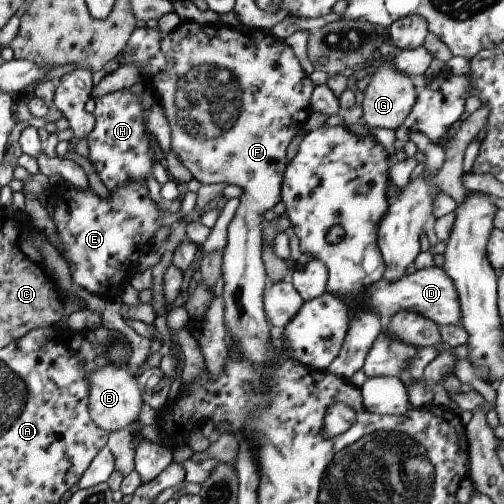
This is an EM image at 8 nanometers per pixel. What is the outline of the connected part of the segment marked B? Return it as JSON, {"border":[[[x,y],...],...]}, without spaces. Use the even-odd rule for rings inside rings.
{"border":[[[107,363],[88,374],[88,415],[100,429],[108,433],[125,429],[125,426],[137,419],[141,403],[136,379],[125,366]]]}

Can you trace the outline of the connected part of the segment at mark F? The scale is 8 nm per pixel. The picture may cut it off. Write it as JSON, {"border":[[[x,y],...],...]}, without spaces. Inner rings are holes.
{"border":[[[182,21],[176,26],[175,30],[170,32],[161,32],[159,29],[150,29],[144,25],[138,24],[129,35],[123,50],[119,54],[119,63],[127,65],[137,65],[140,71],[146,74],[143,83],[149,86],[154,95],[154,100],[160,104],[167,124],[170,128],[170,151],[175,158],[189,170],[190,175],[196,178],[201,184],[222,183],[225,185],[235,185],[240,188],[239,204],[226,227],[226,243],[222,250],[222,274],[224,280],[222,299],[224,304],[223,316],[224,327],[226,328],[227,348],[239,351],[242,357],[247,357],[252,363],[268,363],[272,355],[270,346],[269,332],[271,326],[264,315],[262,303],[263,284],[265,284],[266,272],[262,263],[262,229],[266,223],[263,219],[263,213],[275,206],[280,200],[280,184],[287,166],[287,144],[289,140],[302,130],[303,123],[307,120],[311,110],[309,108],[310,94],[314,89],[311,80],[301,69],[297,58],[293,55],[291,48],[277,38],[270,29],[258,29],[247,26],[228,26],[217,22],[215,24],[201,24],[193,21]]]}

